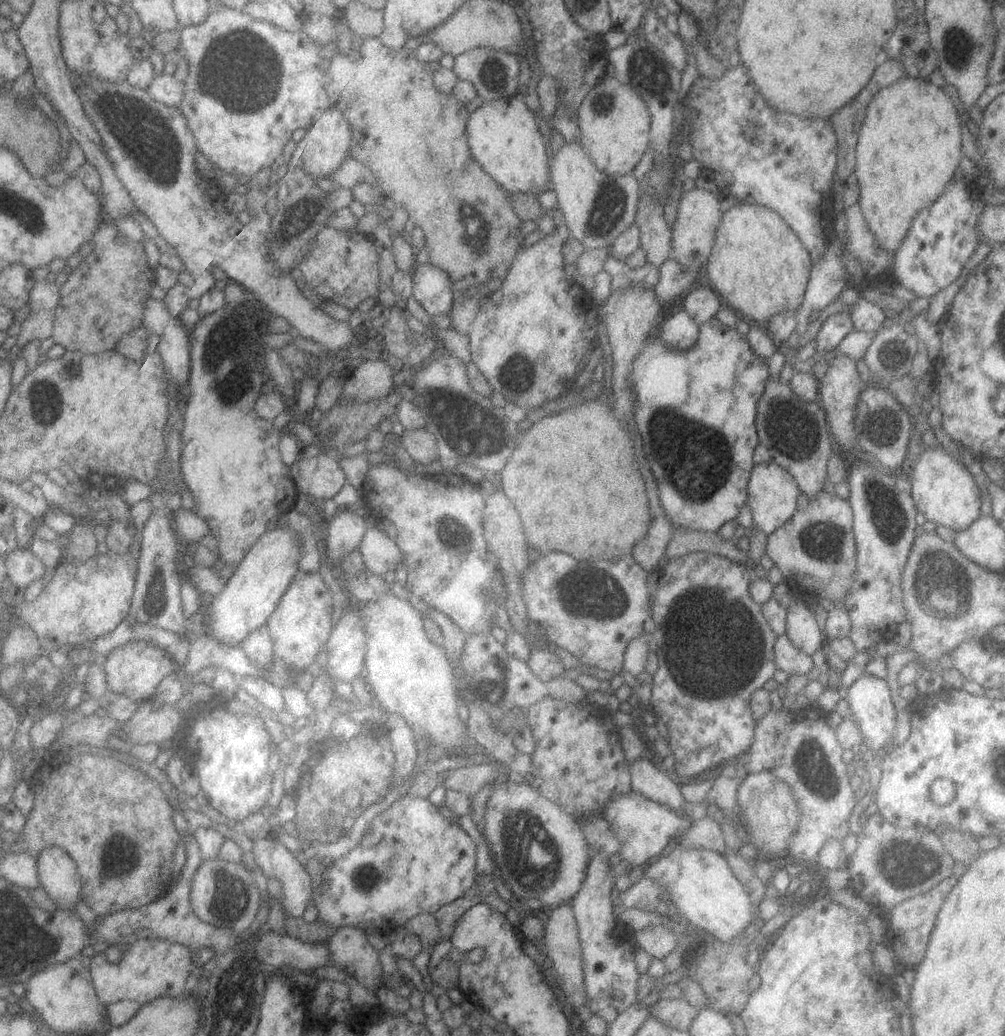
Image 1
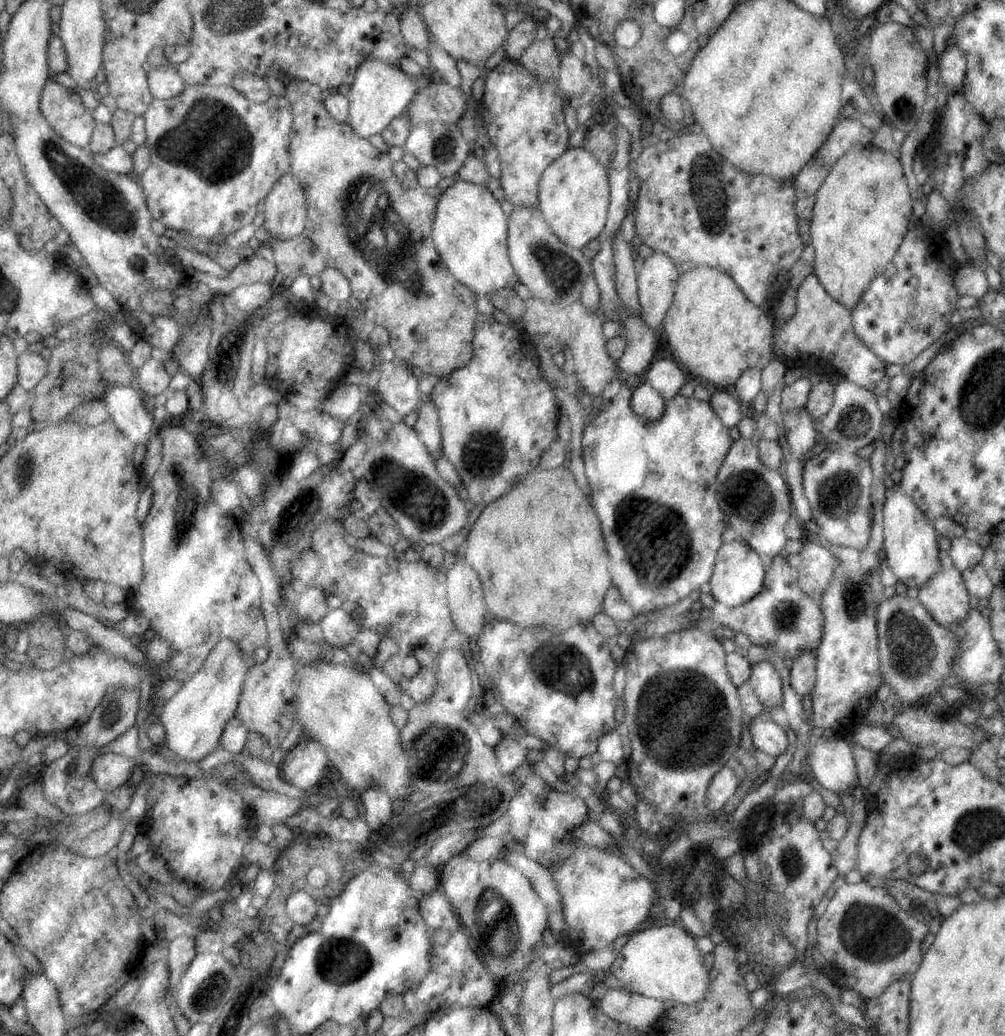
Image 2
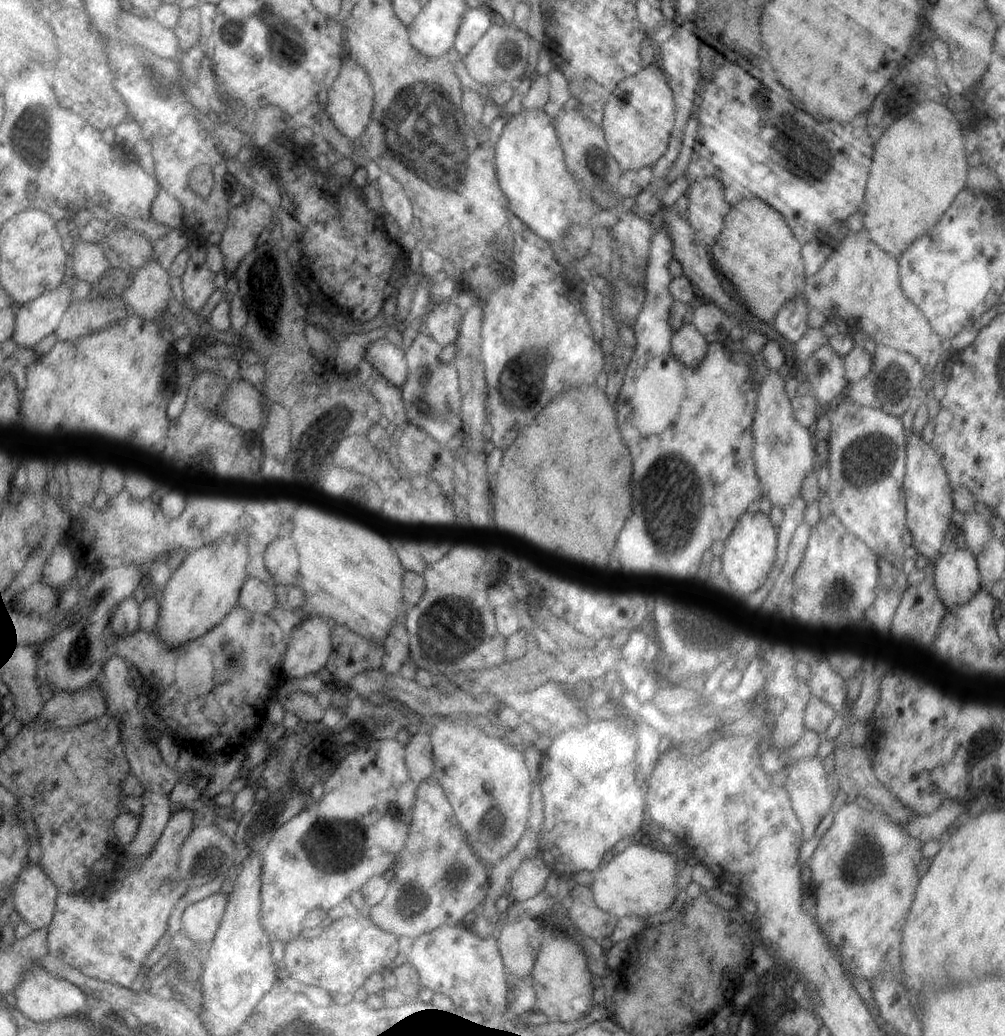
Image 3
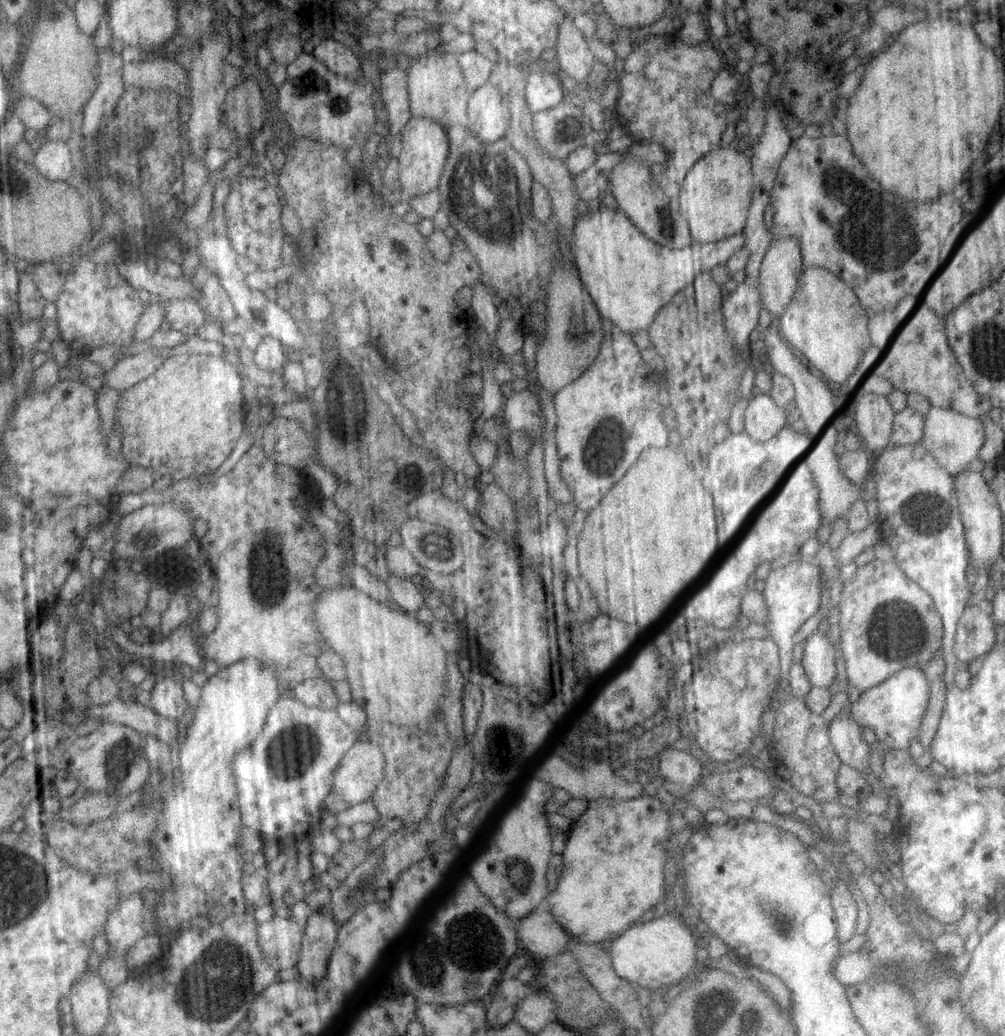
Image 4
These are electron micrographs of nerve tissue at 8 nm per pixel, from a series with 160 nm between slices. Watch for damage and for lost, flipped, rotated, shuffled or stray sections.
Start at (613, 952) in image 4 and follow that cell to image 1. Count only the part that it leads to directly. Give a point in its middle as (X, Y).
(698, 882)

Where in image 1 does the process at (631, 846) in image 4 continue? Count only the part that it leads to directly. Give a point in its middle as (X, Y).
(643, 827)

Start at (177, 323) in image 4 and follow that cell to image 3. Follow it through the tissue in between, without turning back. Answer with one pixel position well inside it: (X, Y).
(90, 263)

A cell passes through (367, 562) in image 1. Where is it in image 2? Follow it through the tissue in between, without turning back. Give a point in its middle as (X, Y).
(337, 628)

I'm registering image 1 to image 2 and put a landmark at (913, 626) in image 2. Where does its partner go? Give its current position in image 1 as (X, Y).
(944, 554)

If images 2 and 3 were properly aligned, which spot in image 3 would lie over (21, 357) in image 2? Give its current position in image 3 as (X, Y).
(68, 245)

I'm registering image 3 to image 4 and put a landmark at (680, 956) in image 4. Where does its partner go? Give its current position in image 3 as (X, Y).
(646, 879)

